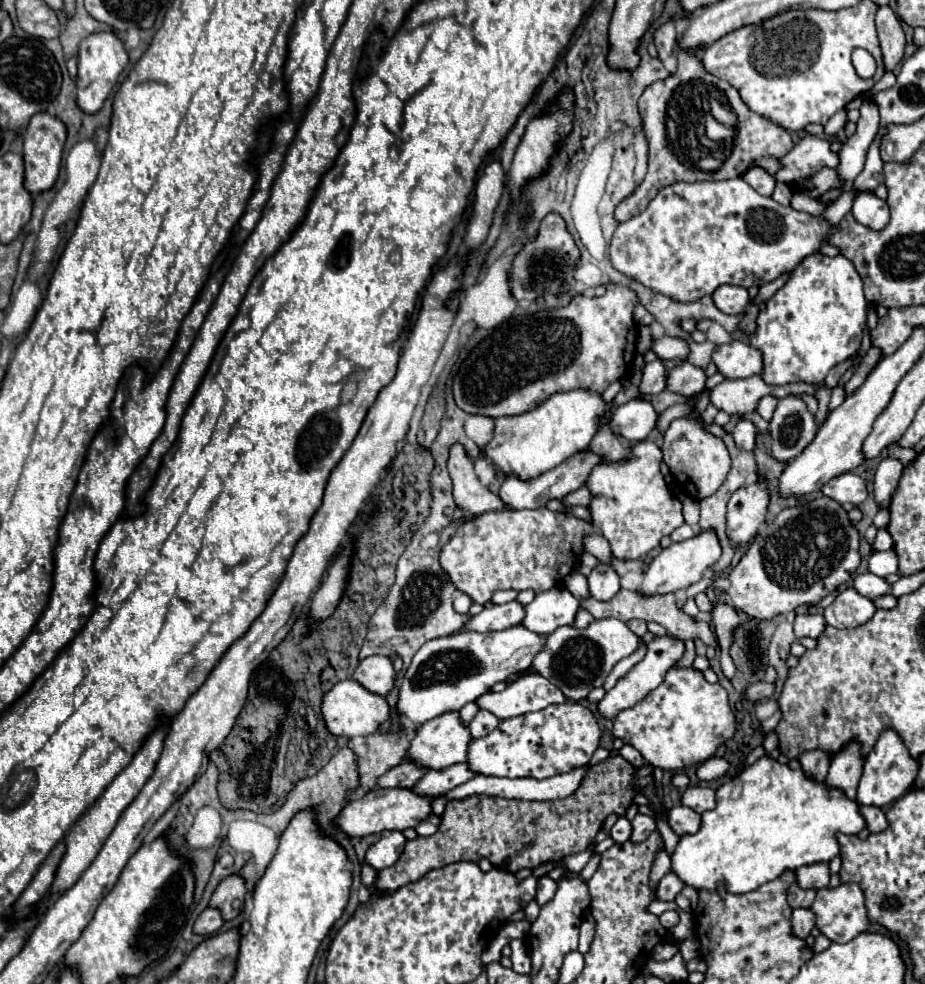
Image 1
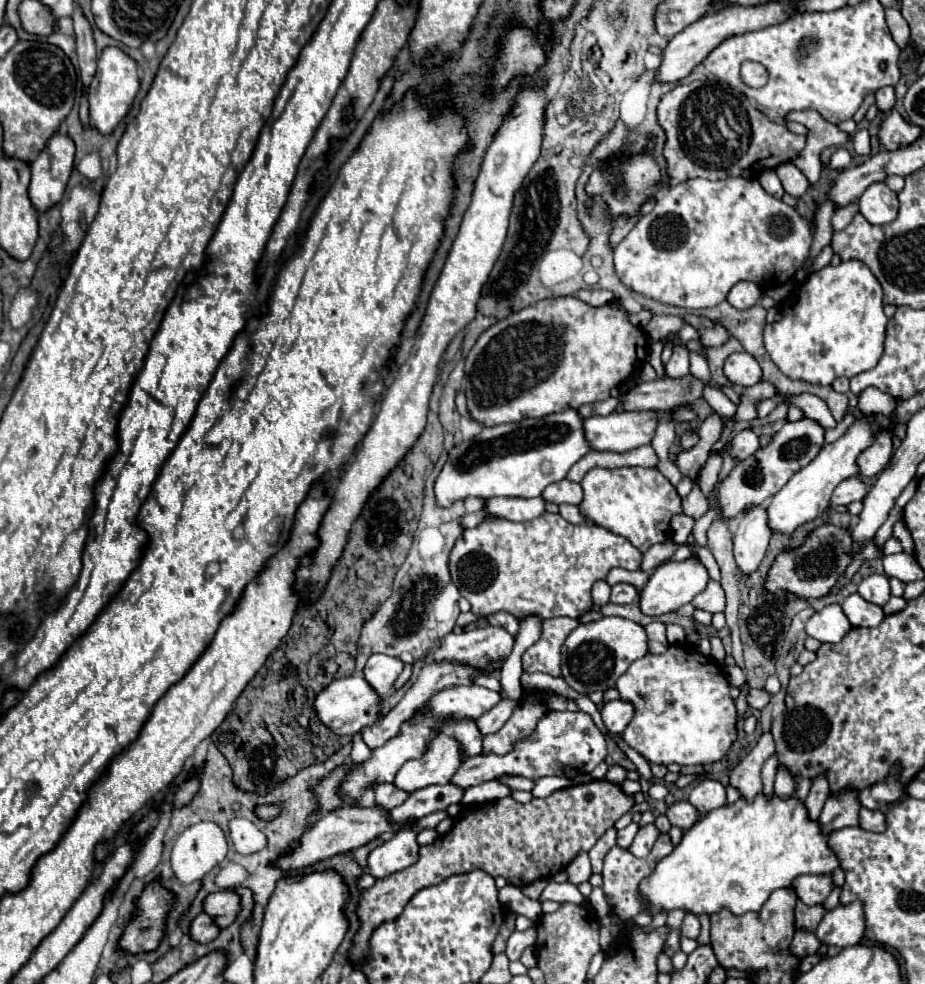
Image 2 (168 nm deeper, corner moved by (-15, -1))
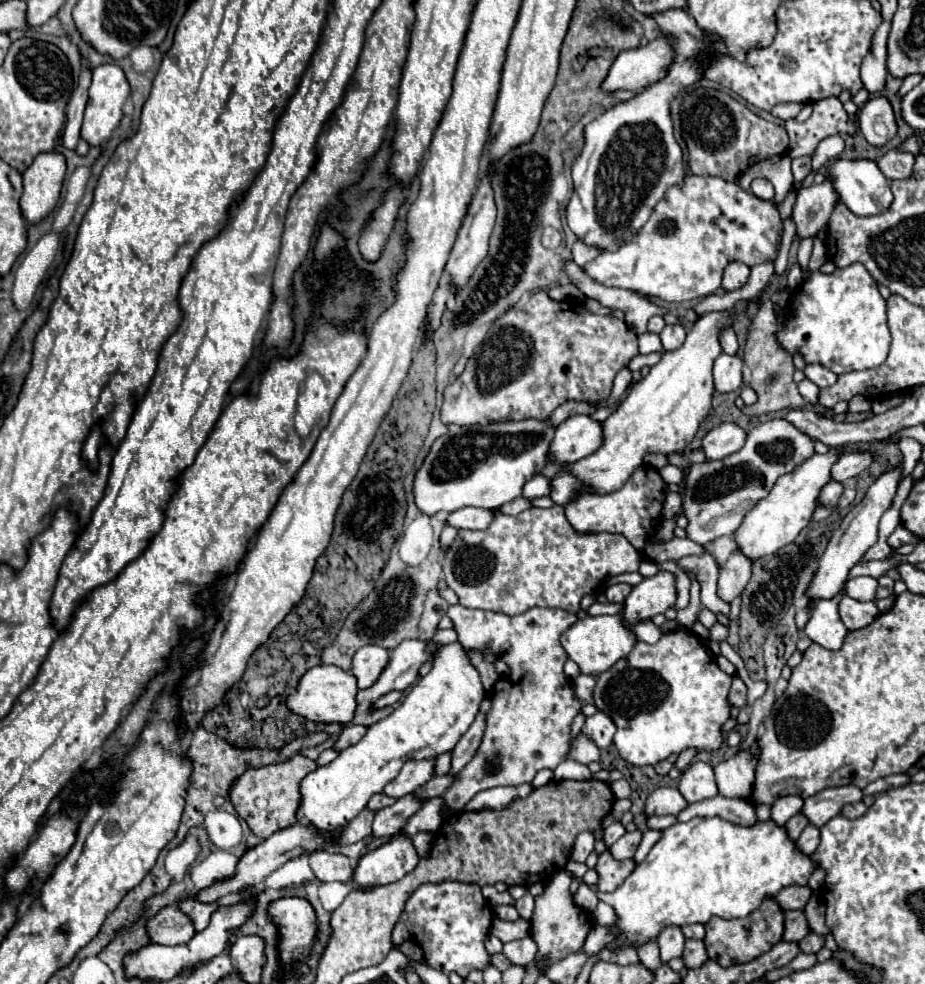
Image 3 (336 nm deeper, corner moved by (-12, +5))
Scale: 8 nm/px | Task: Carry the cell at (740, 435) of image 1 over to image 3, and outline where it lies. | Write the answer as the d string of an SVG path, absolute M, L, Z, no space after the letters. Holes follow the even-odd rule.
M722 422L704 434L702 452L708 460L720 460L724 456L730 456L732 452L738 452L744 446L744 440L746 432L740 426Z

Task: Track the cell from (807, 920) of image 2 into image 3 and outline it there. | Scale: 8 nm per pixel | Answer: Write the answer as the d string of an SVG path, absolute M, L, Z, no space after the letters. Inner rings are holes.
M792 910L784 914L784 942L800 942L808 932L808 920L802 910Z

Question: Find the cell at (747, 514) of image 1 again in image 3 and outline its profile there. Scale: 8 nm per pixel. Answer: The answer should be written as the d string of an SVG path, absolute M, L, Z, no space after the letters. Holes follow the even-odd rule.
M740 552L730 554L726 566L720 568L718 596L724 602L732 602L736 596L742 594L750 576L752 576L752 562L744 560L744 556L740 556Z

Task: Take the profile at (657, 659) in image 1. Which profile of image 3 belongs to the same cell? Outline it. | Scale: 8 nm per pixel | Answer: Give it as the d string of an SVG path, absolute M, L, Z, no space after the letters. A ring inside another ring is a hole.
M596 712L594 716L586 718L582 726L582 734L586 734L600 750L612 744L614 732L616 732L616 726L612 724L612 720L608 720L608 716L604 716L604 712Z

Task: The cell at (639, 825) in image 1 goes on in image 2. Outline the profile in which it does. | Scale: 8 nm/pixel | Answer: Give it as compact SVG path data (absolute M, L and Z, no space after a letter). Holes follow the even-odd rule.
M655 824L641 826L641 830L637 832L637 836L635 836L635 840L633 840L633 844L631 844L629 852L631 852L631 854L635 854L635 856L647 856L647 854L651 852L651 848L653 848L655 840L659 838L659 834L661 834L661 832L657 830L657 826L655 826Z

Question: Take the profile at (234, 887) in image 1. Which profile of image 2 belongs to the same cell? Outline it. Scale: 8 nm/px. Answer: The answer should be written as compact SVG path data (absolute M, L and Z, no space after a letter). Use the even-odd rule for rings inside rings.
M223 890L223 892L215 892L209 894L203 902L203 910L207 914L211 914L215 918L215 922L219 922L221 928L229 926L241 912L241 898L235 890Z

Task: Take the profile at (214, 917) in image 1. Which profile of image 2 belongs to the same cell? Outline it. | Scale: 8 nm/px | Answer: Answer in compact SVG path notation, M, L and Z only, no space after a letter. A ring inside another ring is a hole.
M199 914L193 922L191 922L191 938L195 942L211 942L217 938L217 934L221 932L221 928L215 924L215 920L209 914Z

